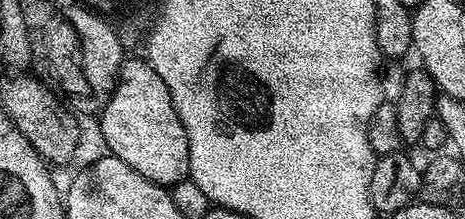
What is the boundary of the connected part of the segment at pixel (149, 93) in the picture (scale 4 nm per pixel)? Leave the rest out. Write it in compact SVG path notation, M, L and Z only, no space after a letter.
M126 57L121 63L121 71L117 73L117 85L113 93L108 95L105 107L101 110L101 138L110 155L123 164L135 168L139 176L151 180L155 184L172 188L177 182L186 181L189 172L189 145L187 132L179 120L179 112L175 112L175 104L171 100L171 92L167 92L167 84L159 80L159 72L151 69L144 57Z

